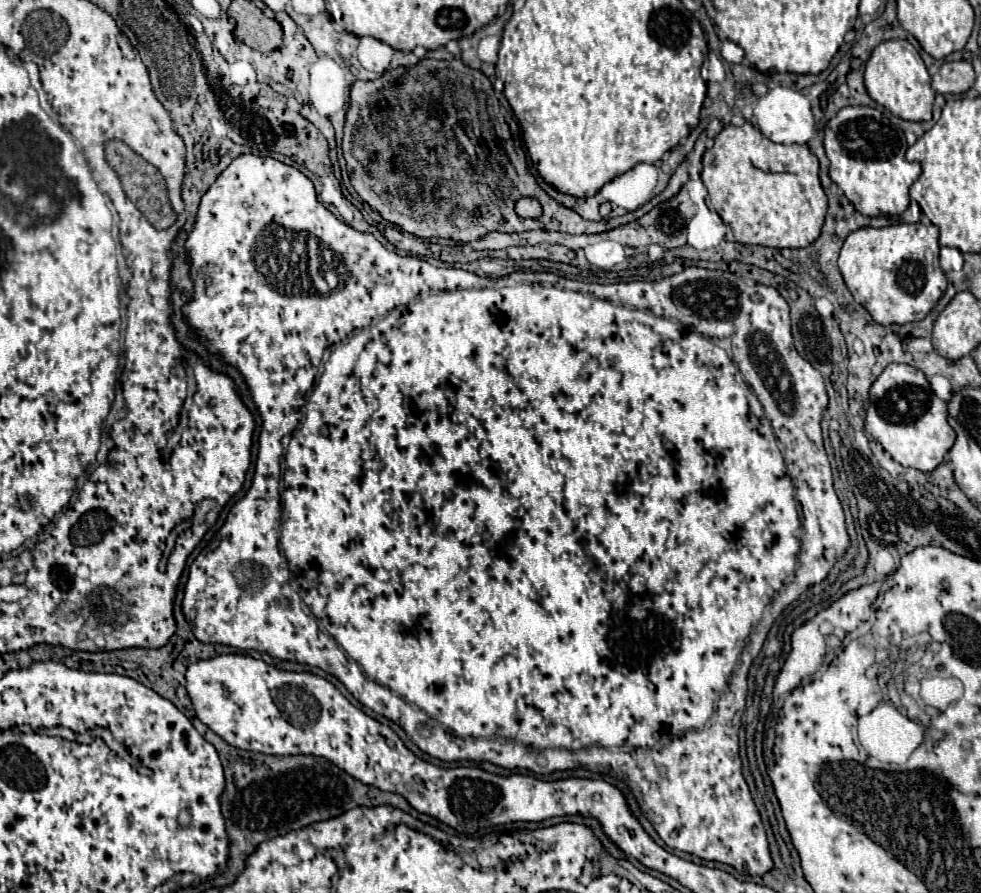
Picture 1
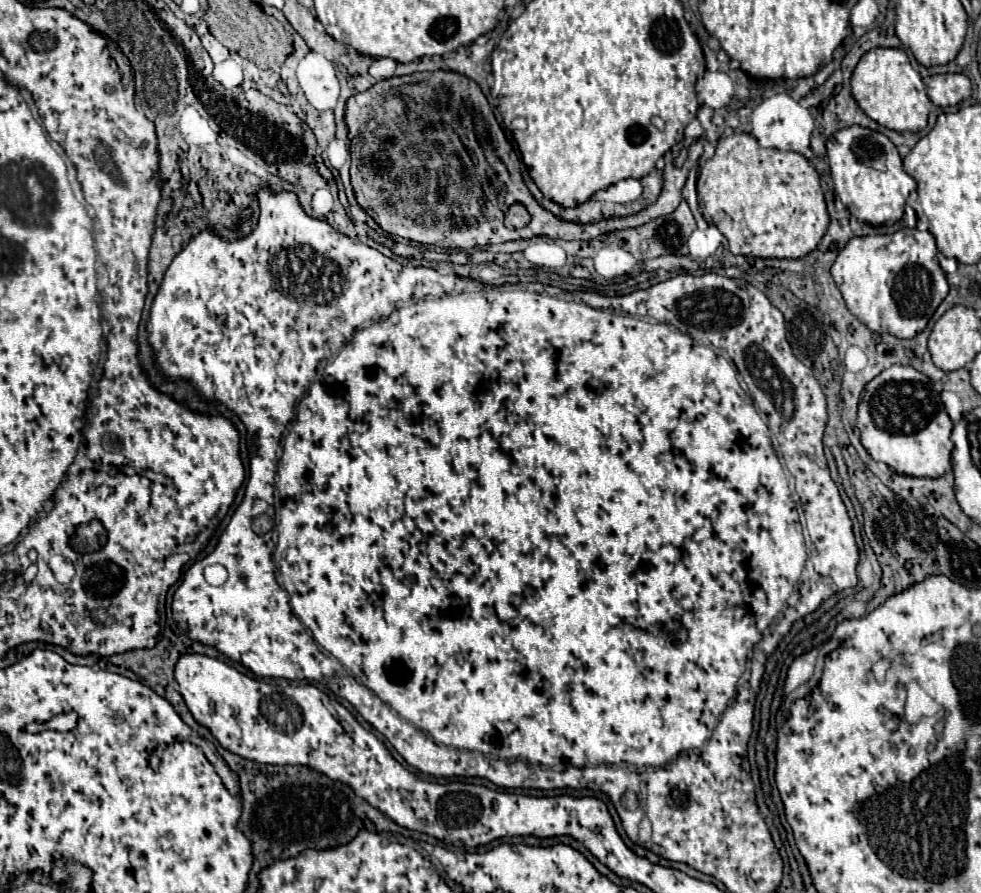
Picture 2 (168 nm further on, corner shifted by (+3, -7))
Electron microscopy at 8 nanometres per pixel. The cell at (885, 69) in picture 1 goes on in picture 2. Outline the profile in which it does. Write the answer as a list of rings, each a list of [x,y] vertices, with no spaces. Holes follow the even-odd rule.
[[[873,48],[863,54],[851,76],[851,94],[859,108],[879,126],[895,132],[919,132],[927,126],[931,100],[919,72],[909,64],[901,48]]]

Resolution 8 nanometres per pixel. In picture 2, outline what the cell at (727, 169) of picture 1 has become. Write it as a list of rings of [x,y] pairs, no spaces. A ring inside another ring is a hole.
[[[733,134],[721,138],[713,158],[705,162],[697,178],[697,194],[706,220],[719,228],[727,238],[733,254],[751,258],[803,258],[821,242],[829,214],[819,186],[819,174],[811,162],[793,151],[763,148],[751,134]]]

